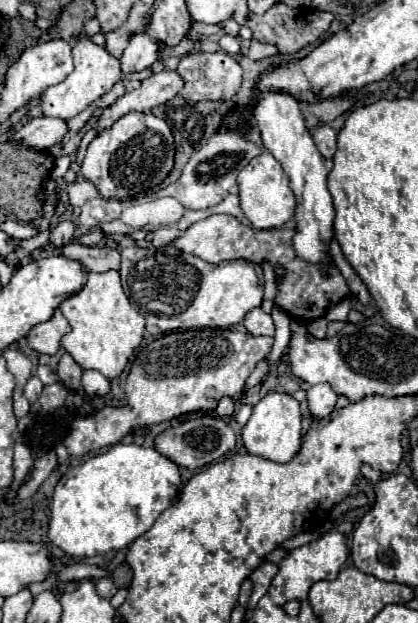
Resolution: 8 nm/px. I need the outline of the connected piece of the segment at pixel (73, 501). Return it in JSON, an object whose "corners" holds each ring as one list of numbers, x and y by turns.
{"corners":[[116,443,58,481,52,497,48,539,64,553,92,557,128,547,168,509,182,487,180,467,152,447]]}

